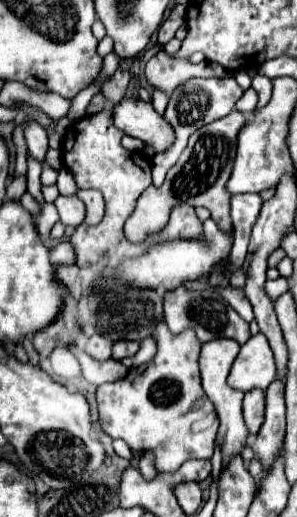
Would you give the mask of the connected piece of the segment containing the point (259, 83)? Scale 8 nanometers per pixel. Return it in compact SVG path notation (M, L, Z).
M258 74L252 78L252 88L258 92L258 106L256 108L264 108L266 102L270 102L272 96L272 80Z

